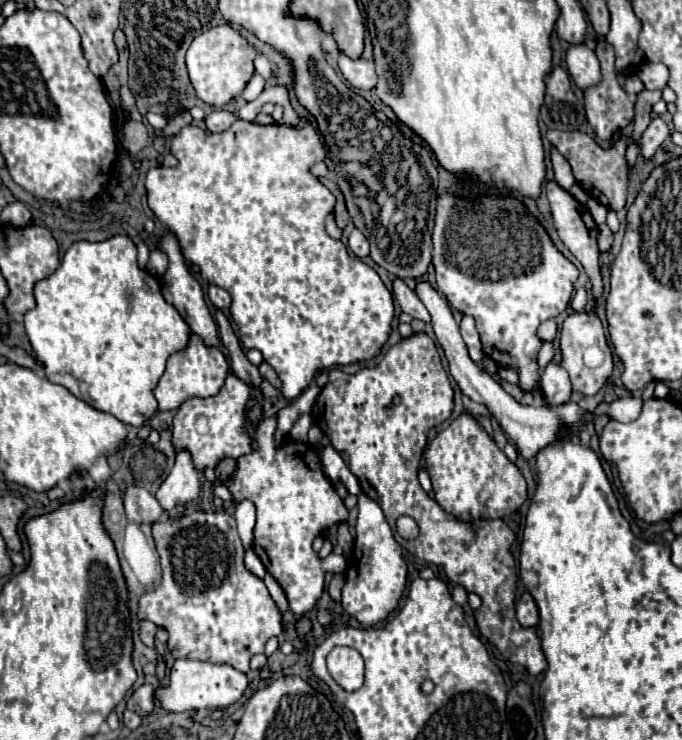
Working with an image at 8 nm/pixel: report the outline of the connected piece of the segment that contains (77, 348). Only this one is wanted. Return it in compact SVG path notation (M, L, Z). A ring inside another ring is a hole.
M114 236L104 242L82 240L72 244L58 270L36 282L34 300L36 306L24 314L24 330L34 356L42 364L50 382L62 384L76 398L96 410L116 416L124 424L142 426L156 414L158 402L152 390L164 374L168 356L188 344L190 328L178 310L162 298L158 278L138 268L136 246L128 236ZM126 292L132 292L134 298L126 300Z

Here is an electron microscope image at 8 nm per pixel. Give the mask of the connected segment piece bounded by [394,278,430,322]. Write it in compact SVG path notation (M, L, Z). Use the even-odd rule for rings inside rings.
M398 278L394 280L394 296L396 296L396 300L400 302L402 312L410 314L410 316L416 318L416 320L430 322L430 314L428 314L428 310L424 308L424 304L420 302L420 298L406 286L404 280L398 280Z

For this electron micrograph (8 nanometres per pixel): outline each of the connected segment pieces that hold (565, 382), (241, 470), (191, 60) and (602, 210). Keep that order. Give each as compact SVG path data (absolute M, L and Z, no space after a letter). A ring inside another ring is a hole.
M550 362L550 364L542 370L540 388L542 388L542 396L544 396L546 404L550 404L550 406L564 404L564 402L568 402L568 400L572 398L570 376L568 376L566 370L562 370L562 366L556 364L556 362Z
M264 418L258 424L254 434L254 450L238 458L228 490L236 502L252 500L256 504L254 552L284 588L290 610L294 614L304 614L318 604L324 590L324 574L346 570L344 556L330 554L328 558L320 560L312 548L312 542L324 528L346 522L348 510L344 508L332 482L324 476L316 450L310 444L304 446L290 440L276 446L274 430L276 418ZM298 450L304 450L304 456Z
M228 24L210 28L208 32L196 36L186 52L186 66L198 98L214 108L222 108L234 100L254 74L254 56L256 50L248 44L248 40Z
M588 198L588 210L590 210L590 214L592 214L592 218L594 218L596 224L604 224L606 222L608 210L600 202L594 202L594 198Z

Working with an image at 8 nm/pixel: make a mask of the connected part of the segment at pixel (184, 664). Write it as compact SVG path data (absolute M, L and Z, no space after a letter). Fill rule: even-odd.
M176 658L170 670L170 684L156 690L156 696L162 700L162 708L168 712L184 712L184 710L202 710L202 708L220 708L232 706L242 698L250 680L244 672L234 670L226 664L198 662L188 658Z

